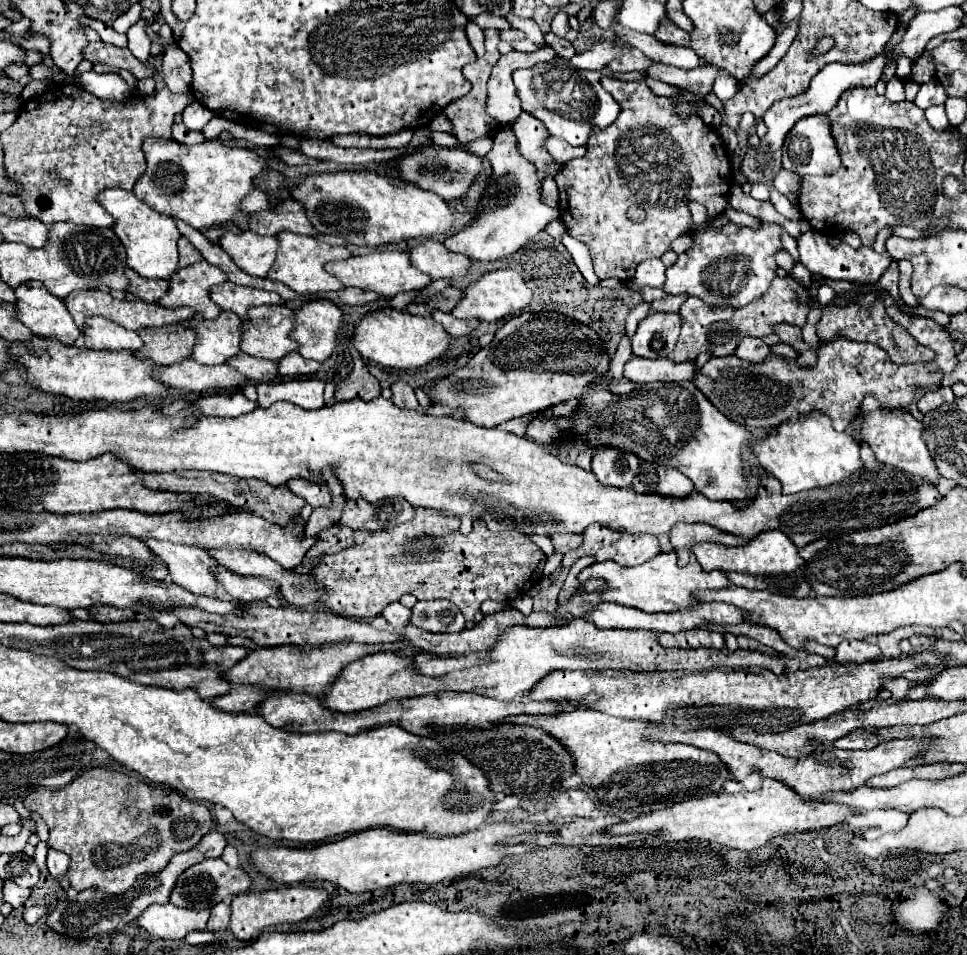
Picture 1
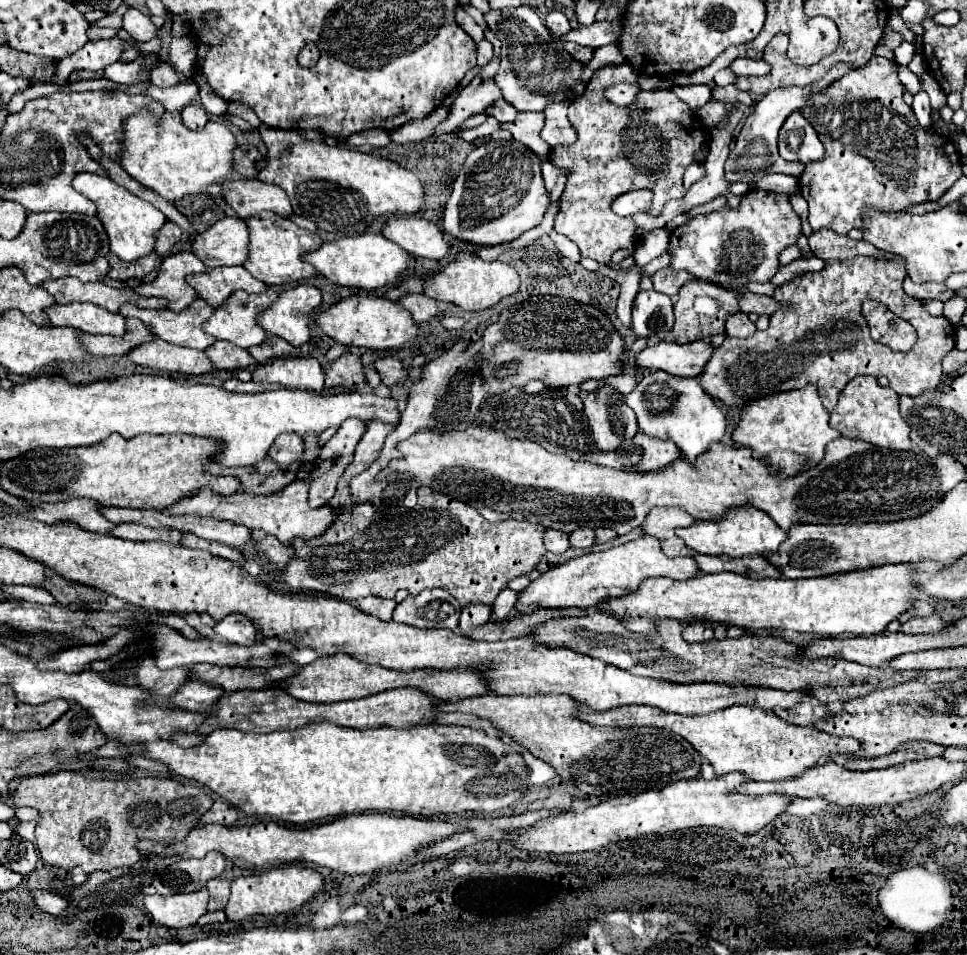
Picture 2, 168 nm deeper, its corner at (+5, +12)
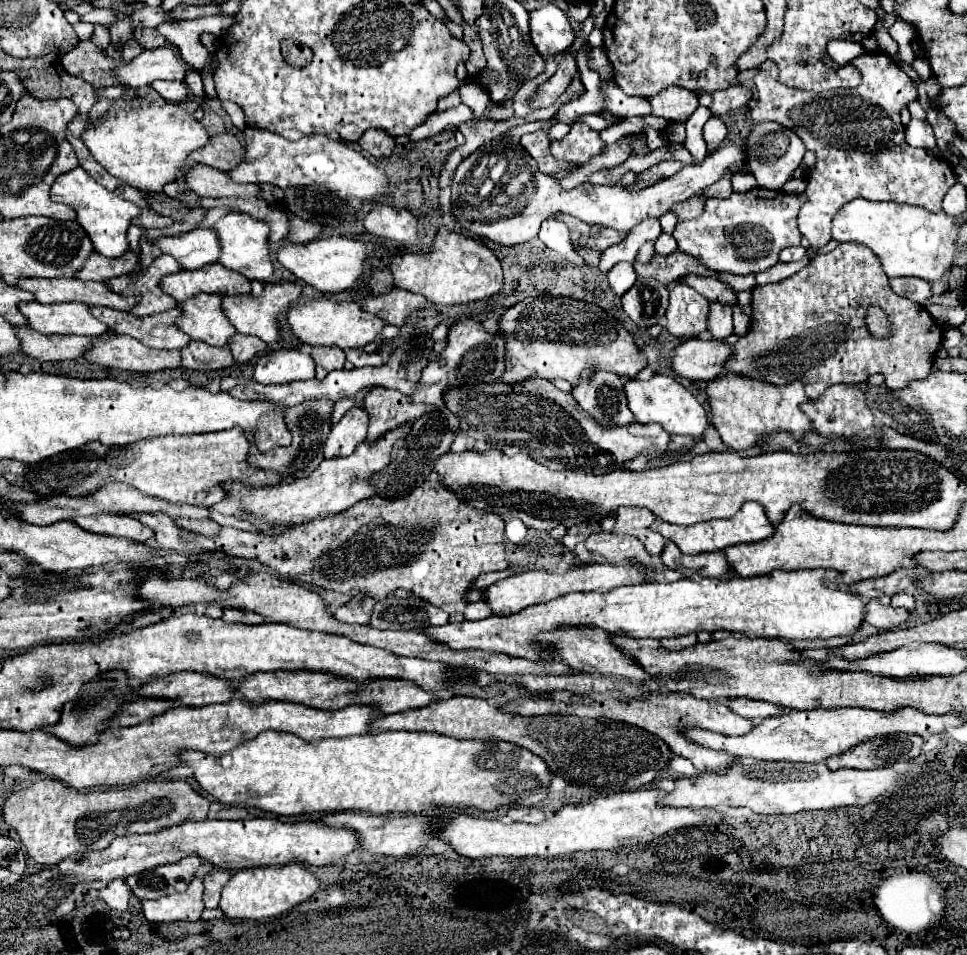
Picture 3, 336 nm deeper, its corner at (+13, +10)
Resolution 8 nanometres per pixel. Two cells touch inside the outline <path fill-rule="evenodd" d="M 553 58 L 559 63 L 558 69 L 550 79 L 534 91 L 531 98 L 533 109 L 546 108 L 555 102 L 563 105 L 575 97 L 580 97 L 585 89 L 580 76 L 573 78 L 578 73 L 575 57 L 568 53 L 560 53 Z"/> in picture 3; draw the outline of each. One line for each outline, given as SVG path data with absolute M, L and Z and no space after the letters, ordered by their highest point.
M560 53L553 57L558 64L558 69L550 79L538 86L531 98L533 109L542 109L555 104L564 94L568 85L574 79L573 76L578 73L575 57L568 53Z
M578 76L571 81L571 84L568 85L568 88L564 94L561 94L557 102L563 105L570 100L575 99L575 97L580 97L583 93L583 89L585 89L585 86L582 84L581 77Z

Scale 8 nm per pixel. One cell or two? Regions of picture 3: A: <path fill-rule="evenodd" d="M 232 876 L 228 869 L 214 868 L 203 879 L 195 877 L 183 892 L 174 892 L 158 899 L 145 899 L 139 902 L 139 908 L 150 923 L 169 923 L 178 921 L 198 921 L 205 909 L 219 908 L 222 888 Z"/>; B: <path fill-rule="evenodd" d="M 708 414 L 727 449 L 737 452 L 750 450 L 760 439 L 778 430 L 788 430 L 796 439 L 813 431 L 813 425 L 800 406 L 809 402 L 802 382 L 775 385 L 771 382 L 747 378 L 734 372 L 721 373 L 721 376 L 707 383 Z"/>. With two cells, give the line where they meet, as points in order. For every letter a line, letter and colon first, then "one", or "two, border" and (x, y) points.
A: two, border (203, 879), (202, 902), (205, 908)
B: one

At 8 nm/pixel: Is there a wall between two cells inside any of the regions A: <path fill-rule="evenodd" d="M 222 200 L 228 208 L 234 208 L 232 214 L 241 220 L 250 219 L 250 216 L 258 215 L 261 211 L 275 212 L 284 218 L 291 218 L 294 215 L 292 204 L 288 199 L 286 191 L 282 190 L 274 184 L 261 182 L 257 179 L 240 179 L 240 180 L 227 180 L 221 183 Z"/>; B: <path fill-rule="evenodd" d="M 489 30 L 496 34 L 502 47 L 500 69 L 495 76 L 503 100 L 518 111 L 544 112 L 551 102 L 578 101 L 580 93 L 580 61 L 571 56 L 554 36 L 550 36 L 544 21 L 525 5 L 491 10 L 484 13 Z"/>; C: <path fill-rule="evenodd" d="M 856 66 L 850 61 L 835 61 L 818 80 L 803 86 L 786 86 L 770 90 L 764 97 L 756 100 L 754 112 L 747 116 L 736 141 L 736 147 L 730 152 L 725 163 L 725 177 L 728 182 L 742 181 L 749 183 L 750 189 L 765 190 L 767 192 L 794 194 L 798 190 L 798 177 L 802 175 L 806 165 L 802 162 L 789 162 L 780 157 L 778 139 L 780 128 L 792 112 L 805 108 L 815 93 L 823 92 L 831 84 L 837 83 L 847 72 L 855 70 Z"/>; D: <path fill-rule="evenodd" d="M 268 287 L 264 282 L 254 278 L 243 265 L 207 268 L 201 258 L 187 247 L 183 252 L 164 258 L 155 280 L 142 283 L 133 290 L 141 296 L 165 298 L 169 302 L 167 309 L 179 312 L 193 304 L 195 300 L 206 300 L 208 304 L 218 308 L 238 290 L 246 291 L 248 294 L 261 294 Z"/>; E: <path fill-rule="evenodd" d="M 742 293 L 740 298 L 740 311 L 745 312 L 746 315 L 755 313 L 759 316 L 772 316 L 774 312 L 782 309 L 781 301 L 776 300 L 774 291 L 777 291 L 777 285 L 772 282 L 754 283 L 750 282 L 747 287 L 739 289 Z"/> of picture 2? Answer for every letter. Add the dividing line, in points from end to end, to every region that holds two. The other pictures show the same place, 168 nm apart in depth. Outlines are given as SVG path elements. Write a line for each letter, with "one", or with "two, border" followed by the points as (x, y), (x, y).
A: one
B: one
C: two, border (797, 178), (785, 173), (772, 172), (749, 183)
D: two, border (208, 268), (204, 271), (190, 274), (186, 278), (187, 283), (200, 298)
E: two, border (746, 288), (752, 293), (772, 297)

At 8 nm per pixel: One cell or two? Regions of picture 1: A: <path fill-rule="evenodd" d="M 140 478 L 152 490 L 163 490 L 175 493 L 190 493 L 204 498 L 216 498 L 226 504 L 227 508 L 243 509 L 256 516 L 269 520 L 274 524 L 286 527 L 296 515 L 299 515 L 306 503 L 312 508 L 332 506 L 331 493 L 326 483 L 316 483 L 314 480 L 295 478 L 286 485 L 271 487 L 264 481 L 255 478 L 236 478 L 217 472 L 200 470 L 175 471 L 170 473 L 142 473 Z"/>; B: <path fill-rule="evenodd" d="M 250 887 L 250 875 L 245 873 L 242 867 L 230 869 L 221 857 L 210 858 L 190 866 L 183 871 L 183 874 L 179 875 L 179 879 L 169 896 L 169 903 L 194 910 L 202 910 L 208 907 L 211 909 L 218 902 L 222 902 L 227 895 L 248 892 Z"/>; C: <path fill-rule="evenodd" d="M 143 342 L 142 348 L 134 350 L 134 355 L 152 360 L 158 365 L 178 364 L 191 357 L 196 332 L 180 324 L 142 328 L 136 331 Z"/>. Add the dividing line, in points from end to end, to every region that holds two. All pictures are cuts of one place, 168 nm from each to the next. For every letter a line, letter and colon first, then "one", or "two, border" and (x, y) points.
A: two, border (286, 484), (286, 487), (299, 495), (305, 503)
B: one
C: one

